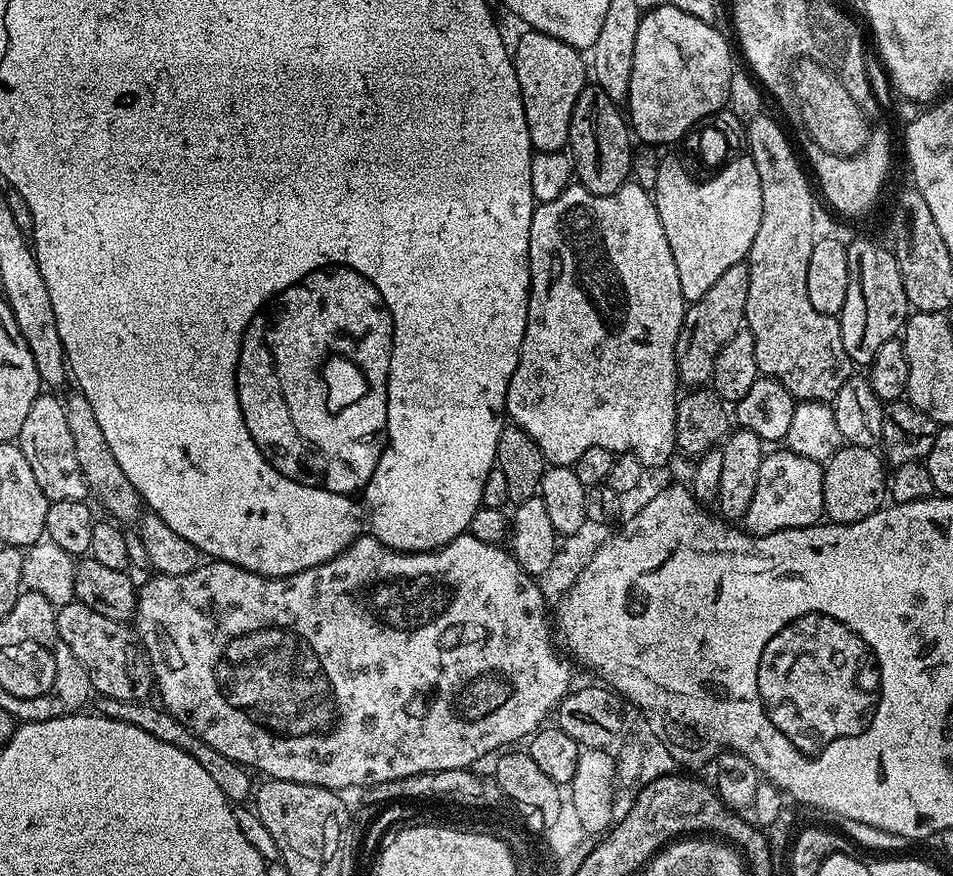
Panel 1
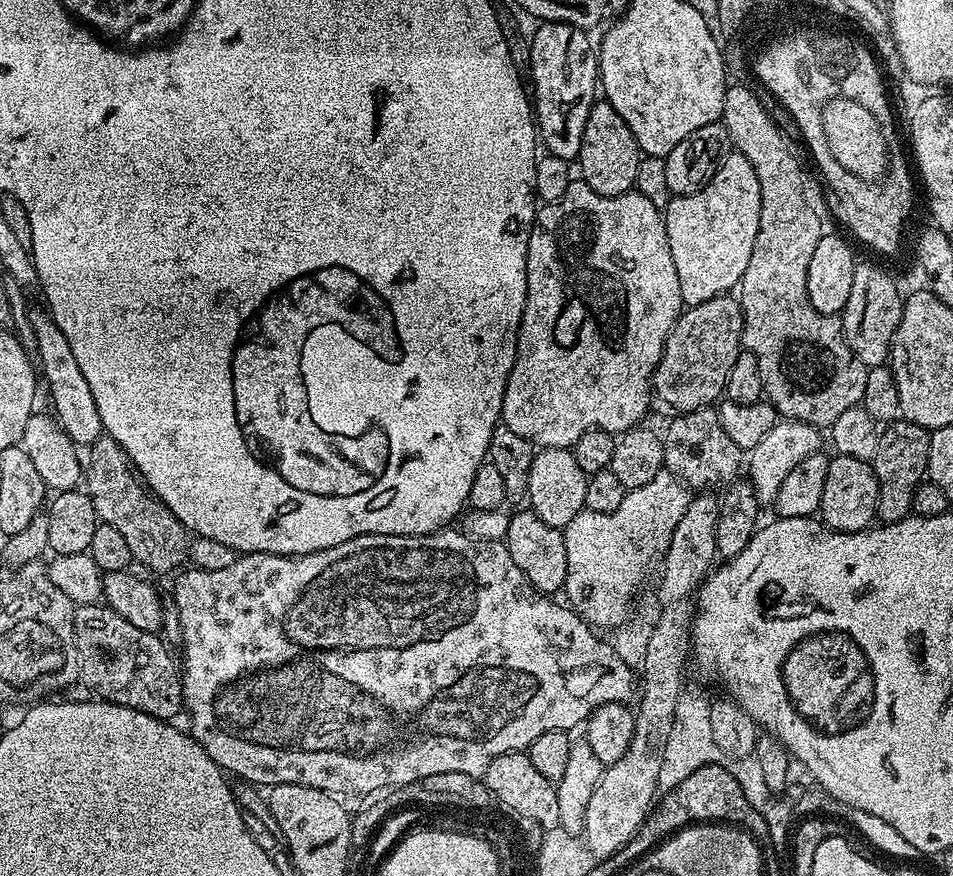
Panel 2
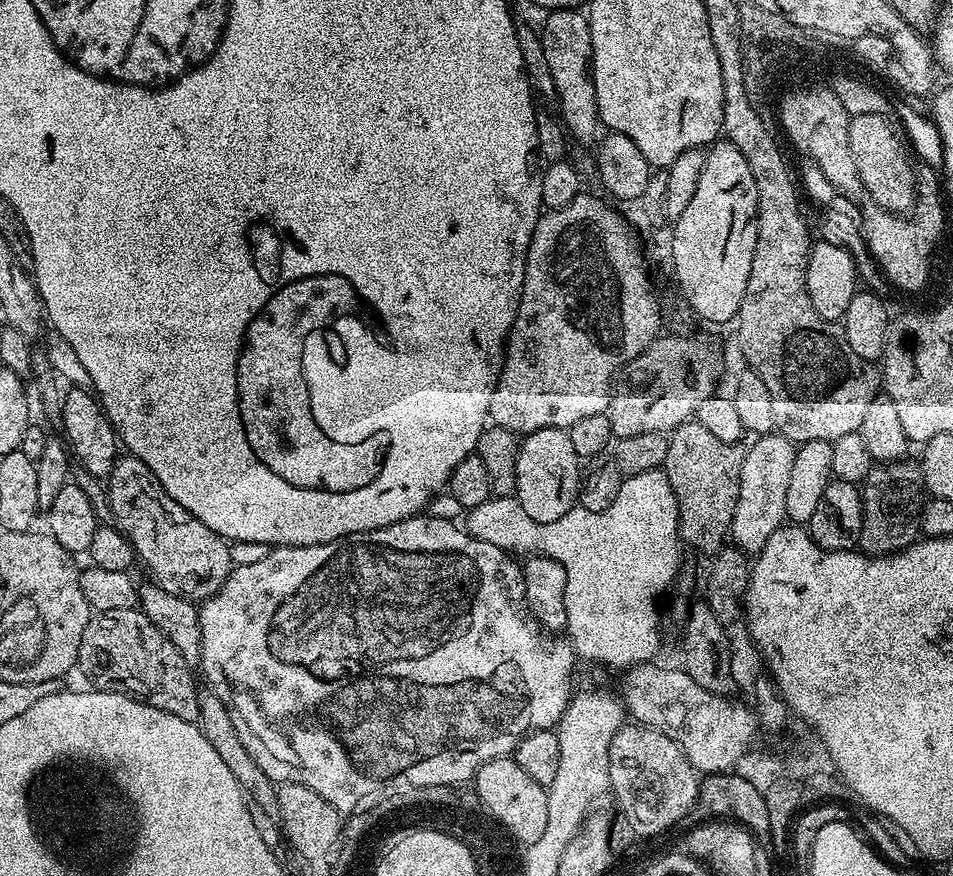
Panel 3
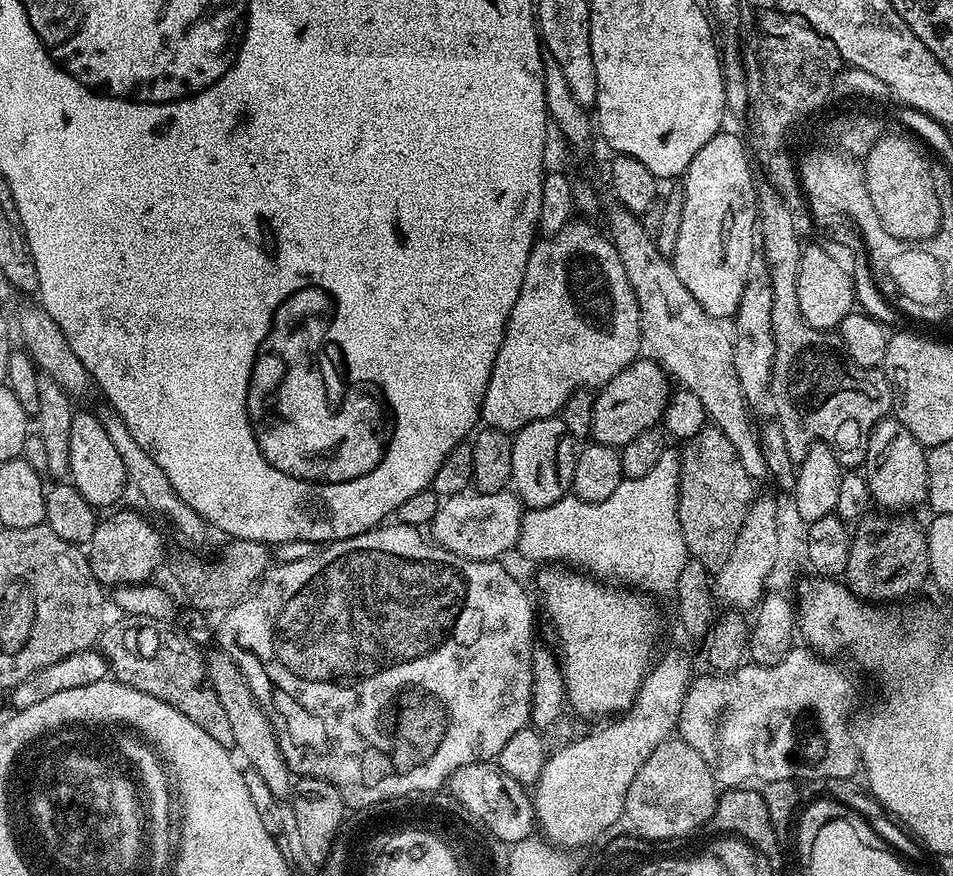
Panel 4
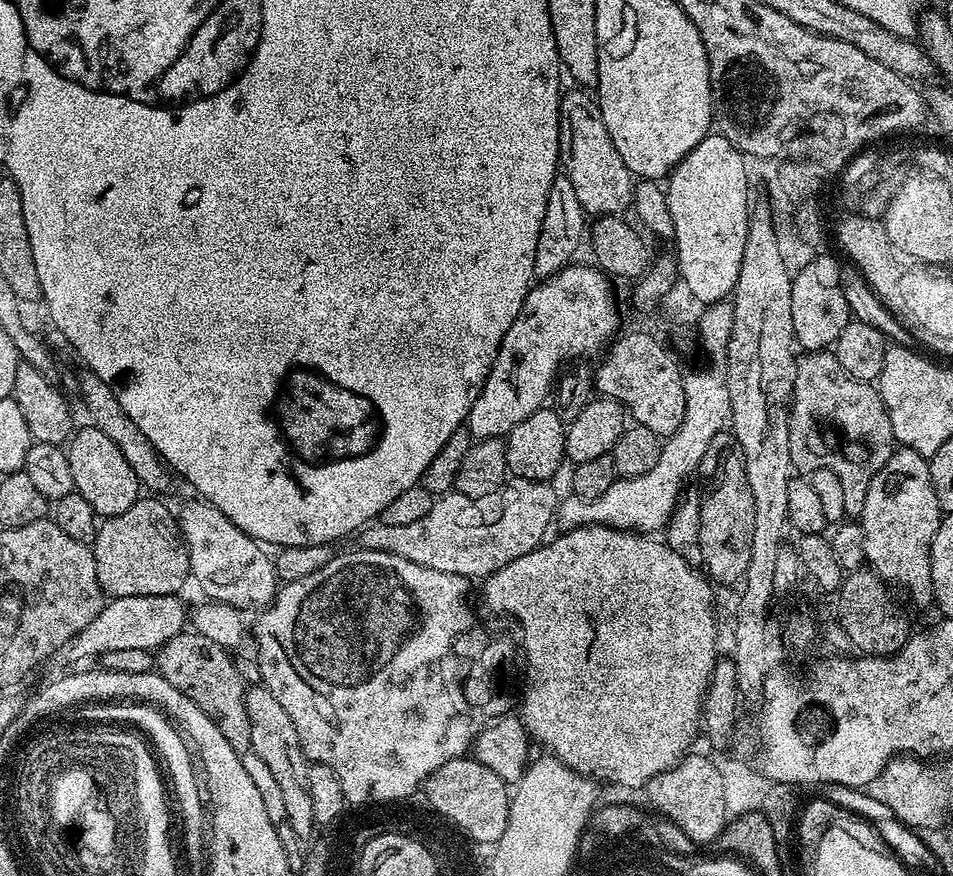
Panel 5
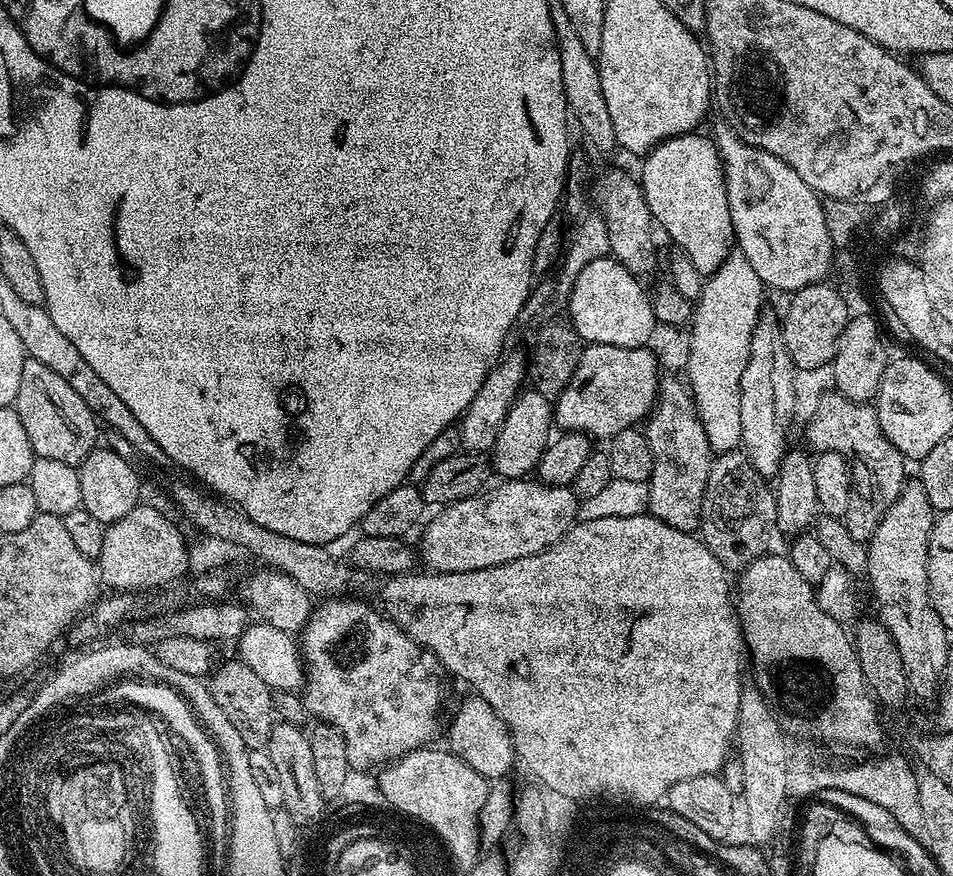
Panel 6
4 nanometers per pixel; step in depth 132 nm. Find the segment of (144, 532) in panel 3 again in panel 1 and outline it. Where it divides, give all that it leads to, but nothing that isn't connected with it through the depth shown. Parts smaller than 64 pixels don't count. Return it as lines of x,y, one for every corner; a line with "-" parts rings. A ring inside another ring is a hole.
73,394
69,400
63,401
66,410
66,423
70,426
70,435
74,437
74,454
78,457
78,466
84,475
91,499
96,499
113,521
121,525
135,525
142,516
142,501
140,495
130,486
130,478
122,474
122,466
118,466
114,454
110,454
110,446
106,446
106,438
98,427
98,418
94,418
94,409
90,402
79,394

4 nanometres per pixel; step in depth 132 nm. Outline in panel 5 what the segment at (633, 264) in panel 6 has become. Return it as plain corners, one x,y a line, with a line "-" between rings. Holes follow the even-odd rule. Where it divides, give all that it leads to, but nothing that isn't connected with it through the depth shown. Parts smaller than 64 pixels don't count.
578,88
561,95
559,110
560,166
573,183
574,194
590,216
619,215
631,205
634,177
618,155
602,122
597,101

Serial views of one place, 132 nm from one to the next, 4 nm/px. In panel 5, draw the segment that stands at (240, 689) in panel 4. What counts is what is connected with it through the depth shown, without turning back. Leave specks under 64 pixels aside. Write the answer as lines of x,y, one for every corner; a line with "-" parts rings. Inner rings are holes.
262,684
256,687
249,687
245,691
245,702
247,717
250,718
250,736
252,752
258,754
262,762
273,772
278,786
281,787
282,798
285,799
286,820
294,834
301,840
307,840
313,830
316,830
316,823
311,809
310,790
307,789
306,770
309,761
298,742
297,730
294,728
290,716
282,709
272,691

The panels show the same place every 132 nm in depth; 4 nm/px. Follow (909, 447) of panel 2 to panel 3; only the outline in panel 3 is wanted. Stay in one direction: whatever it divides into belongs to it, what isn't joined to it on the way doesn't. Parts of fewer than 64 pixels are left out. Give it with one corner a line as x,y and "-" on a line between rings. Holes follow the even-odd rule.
912,458
877,463
862,482
864,513
859,547
870,556
890,556
916,543
921,535
920,515
924,509
926,489
924,470

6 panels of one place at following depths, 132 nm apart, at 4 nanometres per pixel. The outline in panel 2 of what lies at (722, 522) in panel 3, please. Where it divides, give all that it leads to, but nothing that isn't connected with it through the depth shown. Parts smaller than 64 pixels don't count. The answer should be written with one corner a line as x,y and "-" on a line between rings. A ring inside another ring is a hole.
715,407
684,412
667,421
668,433
663,433
664,466
692,490
718,490
732,484
741,475
745,453
722,430
720,413

